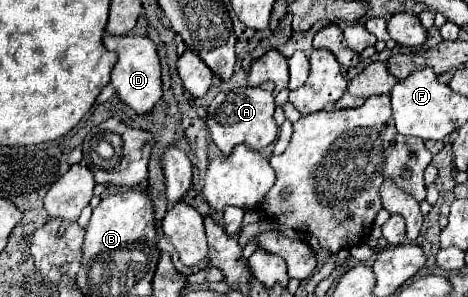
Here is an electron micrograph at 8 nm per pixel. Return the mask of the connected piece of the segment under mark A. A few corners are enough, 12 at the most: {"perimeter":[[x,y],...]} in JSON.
{"perimeter":[[274,84],[218,92],[212,142],[260,150],[276,138]]}

